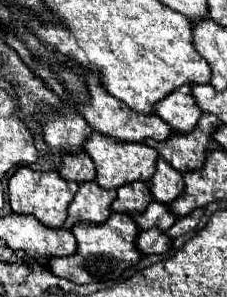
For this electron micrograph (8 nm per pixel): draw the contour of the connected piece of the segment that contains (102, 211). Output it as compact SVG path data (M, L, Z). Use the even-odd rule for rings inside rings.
M82 182L70 208L64 228L70 230L78 220L86 220L92 224L102 224L112 214L110 204L116 198L116 190L104 190L96 182Z

